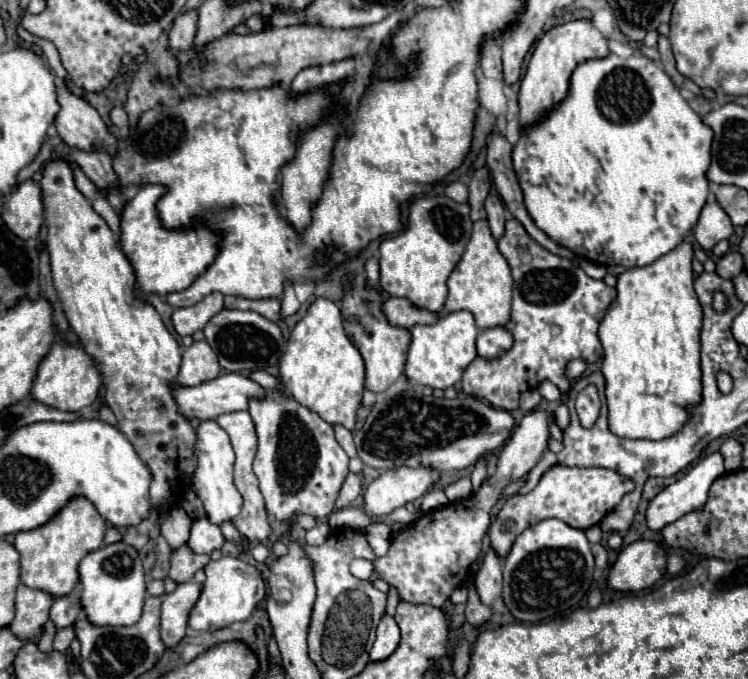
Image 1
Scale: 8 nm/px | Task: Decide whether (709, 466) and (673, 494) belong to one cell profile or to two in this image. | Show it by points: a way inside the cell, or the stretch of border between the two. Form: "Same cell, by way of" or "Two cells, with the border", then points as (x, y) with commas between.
Same cell, by way of (685, 486)

